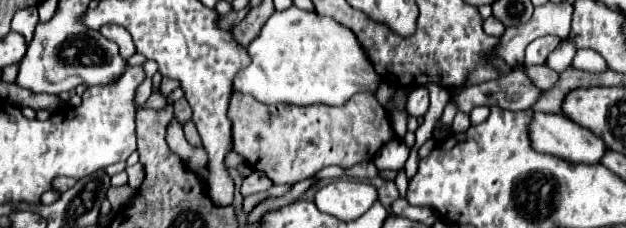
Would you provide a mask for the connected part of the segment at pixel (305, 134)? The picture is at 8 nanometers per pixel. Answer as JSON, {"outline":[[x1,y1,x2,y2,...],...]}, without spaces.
{"outline":[[233,92,229,120,233,122,233,152,243,156,275,186,293,186,305,178,313,178,321,168,331,164,349,168,363,160,373,160,377,150,395,136,387,110,371,92,351,96,343,106,267,106,253,96]]}

